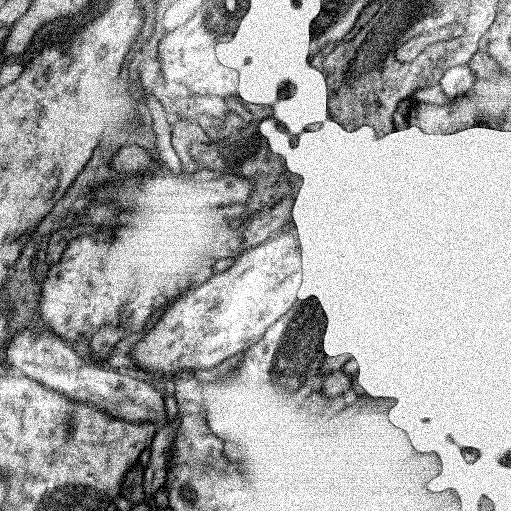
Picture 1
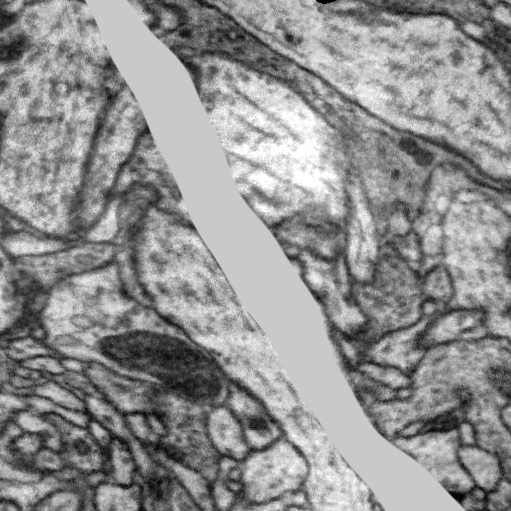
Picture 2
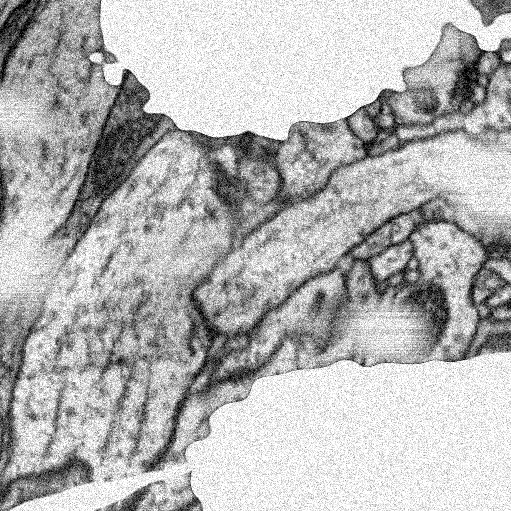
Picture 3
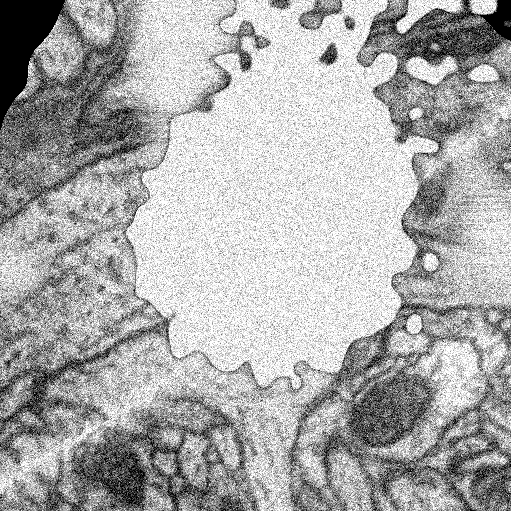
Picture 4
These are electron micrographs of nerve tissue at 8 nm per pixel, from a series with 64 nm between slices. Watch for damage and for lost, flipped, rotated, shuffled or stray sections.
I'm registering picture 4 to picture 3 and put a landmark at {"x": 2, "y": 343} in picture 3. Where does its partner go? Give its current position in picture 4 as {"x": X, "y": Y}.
{"x": 23, "y": 178}

